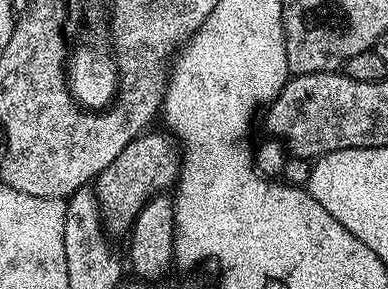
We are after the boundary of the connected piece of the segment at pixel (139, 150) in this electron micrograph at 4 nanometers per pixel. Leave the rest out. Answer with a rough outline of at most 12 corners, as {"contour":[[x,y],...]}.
{"contour":[[142,134],[97,175],[104,227],[124,237],[177,183],[170,137]]}

